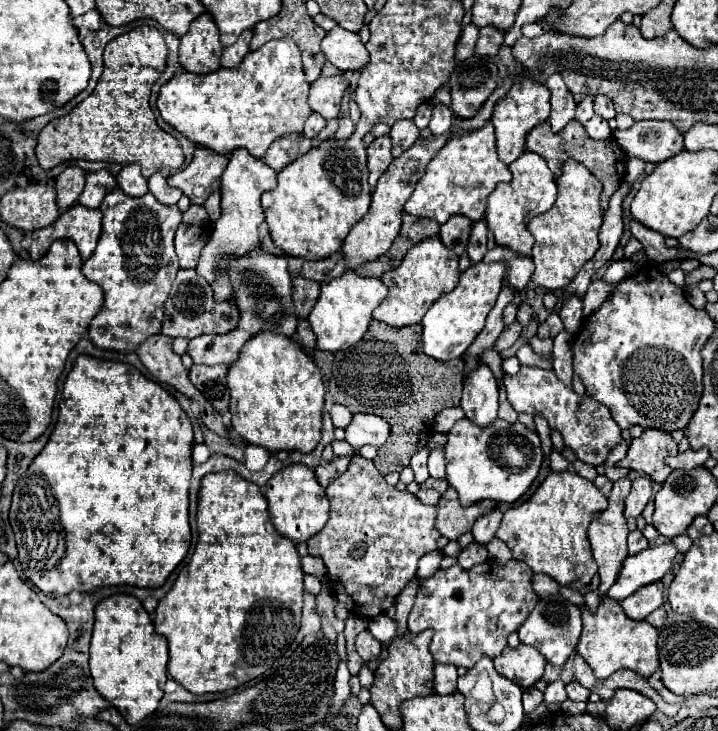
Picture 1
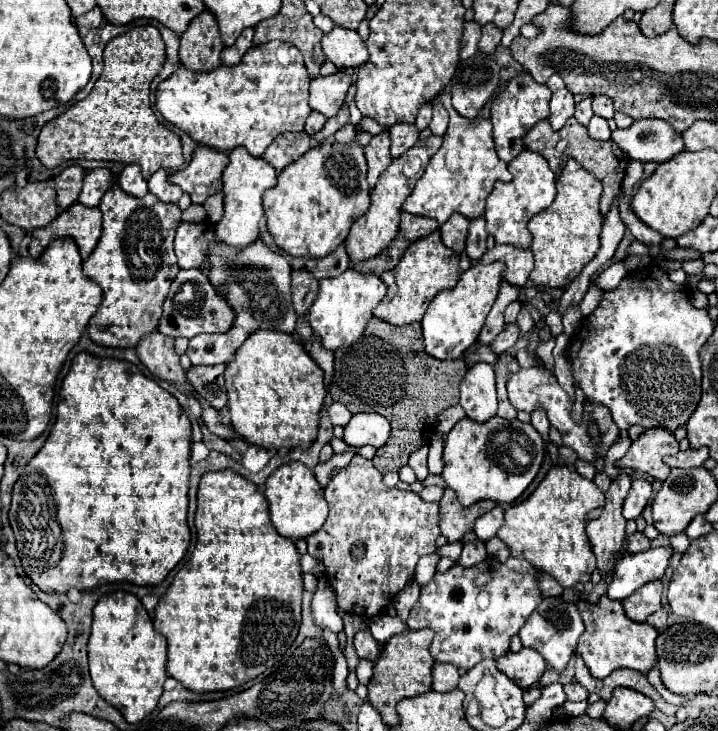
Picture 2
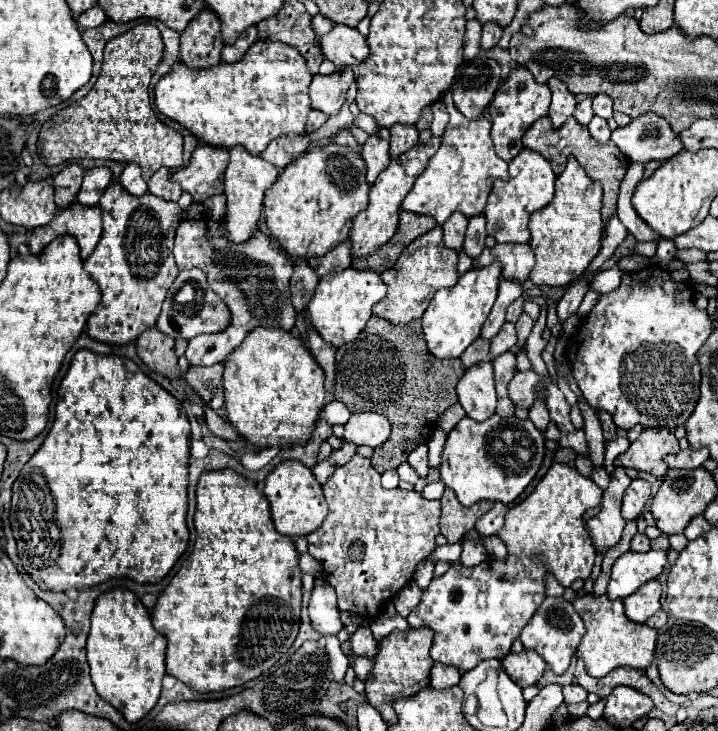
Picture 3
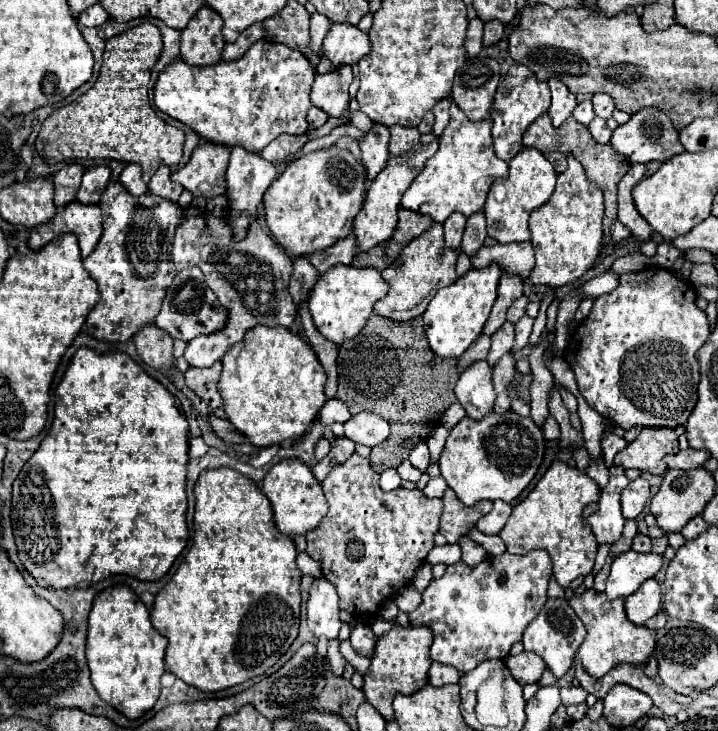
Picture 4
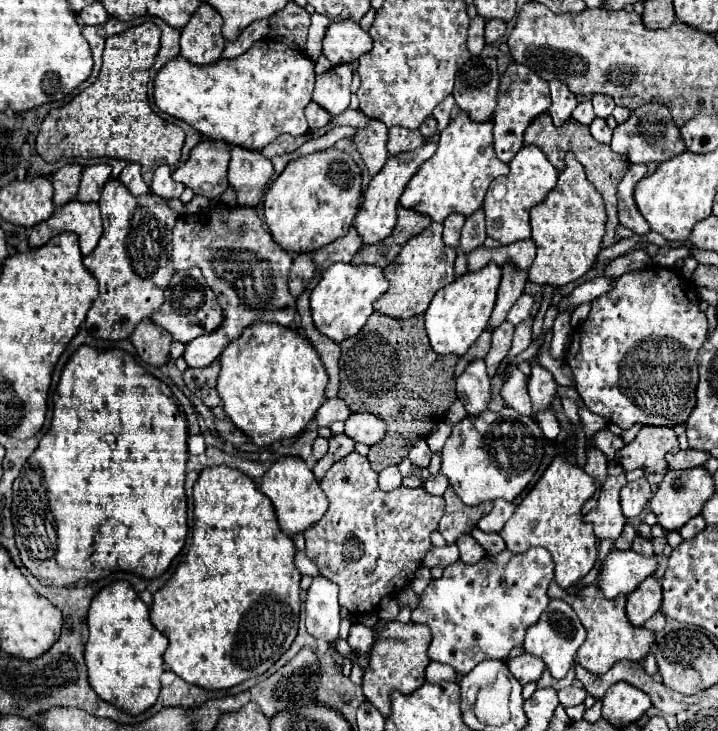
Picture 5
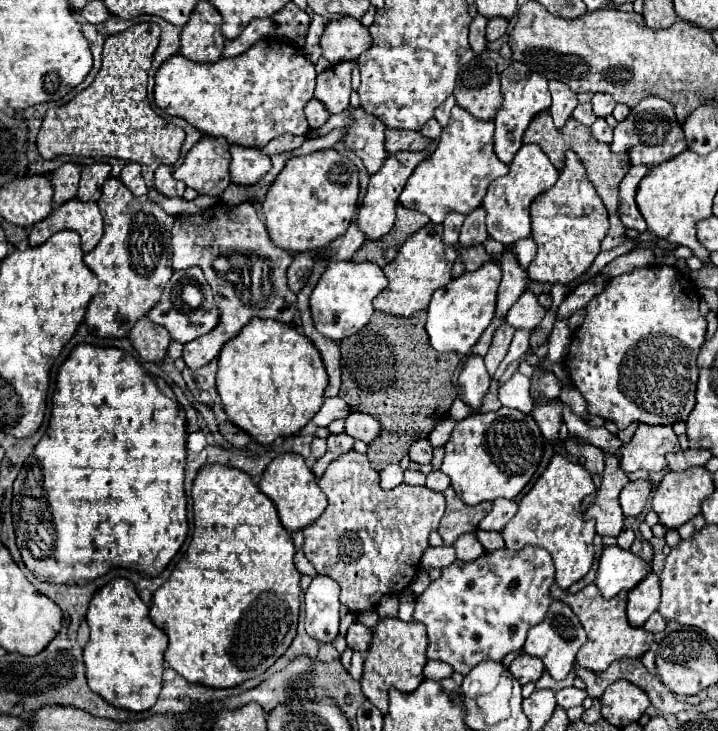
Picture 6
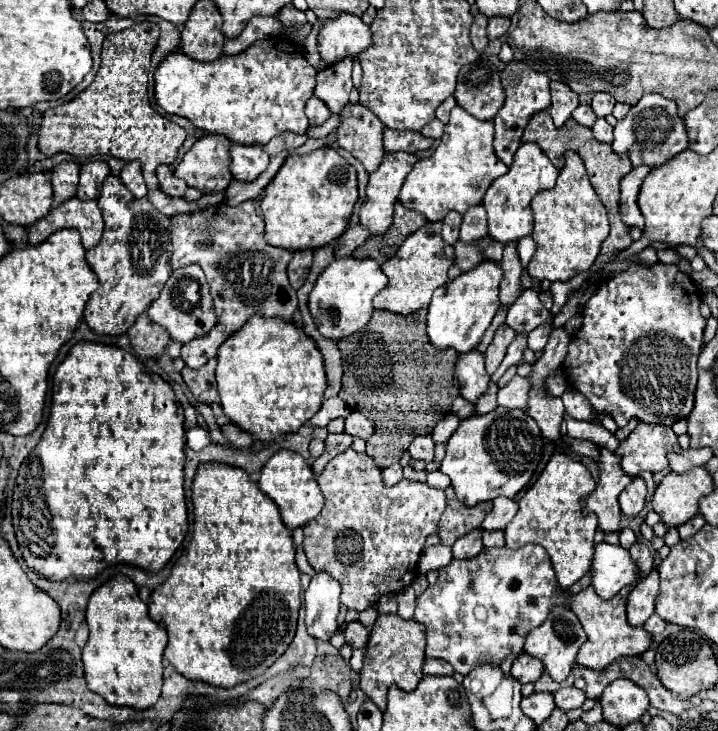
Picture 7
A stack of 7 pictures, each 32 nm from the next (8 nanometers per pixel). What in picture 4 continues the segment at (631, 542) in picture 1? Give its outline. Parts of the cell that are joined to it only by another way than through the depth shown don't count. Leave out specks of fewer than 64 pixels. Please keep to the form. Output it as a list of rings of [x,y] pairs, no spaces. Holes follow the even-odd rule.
[[[636,534],[634,542],[632,542],[632,550],[642,552],[642,554],[652,552],[652,542],[650,542],[650,538],[648,538],[648,536],[642,536],[642,534]]]

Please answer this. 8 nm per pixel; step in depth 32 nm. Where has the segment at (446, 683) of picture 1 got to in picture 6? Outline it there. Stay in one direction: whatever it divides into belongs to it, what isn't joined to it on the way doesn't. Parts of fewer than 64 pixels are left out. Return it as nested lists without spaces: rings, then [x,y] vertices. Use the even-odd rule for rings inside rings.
[[[428,660],[424,666],[424,676],[426,678],[448,678],[452,676],[454,670],[450,664],[440,662],[440,660]]]

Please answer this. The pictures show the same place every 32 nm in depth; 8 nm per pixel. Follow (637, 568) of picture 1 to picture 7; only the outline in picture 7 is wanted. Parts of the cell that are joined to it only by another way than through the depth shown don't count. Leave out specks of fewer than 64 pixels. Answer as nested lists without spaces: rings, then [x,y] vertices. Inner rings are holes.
[[[600,542],[594,546],[590,574],[592,574],[590,586],[596,590],[596,594],[604,600],[610,600],[624,586],[634,582],[636,566],[632,564],[628,550],[624,550],[622,546]]]

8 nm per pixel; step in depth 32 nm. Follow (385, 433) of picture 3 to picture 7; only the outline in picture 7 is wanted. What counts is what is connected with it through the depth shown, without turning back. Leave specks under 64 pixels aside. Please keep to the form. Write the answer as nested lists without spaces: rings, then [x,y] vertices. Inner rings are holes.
[[[350,412],[346,418],[346,432],[350,436],[358,436],[366,440],[368,436],[374,434],[374,424],[362,412]]]

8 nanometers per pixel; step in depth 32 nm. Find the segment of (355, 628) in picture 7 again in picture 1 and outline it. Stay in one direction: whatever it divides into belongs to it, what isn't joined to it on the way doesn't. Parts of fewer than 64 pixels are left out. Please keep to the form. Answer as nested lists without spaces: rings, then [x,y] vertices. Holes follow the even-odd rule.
[[[364,630],[356,636],[356,650],[364,662],[370,662],[370,660],[376,660],[380,656],[382,644],[368,630]]]

